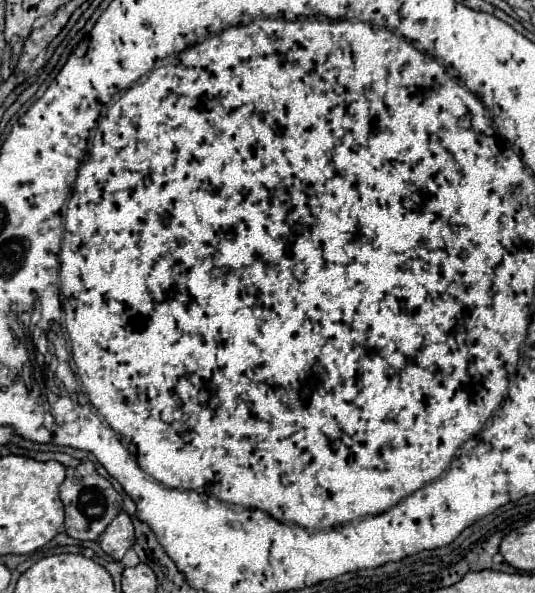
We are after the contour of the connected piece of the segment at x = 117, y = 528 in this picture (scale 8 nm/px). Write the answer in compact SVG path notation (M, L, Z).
M118 513L114 517L114 521L106 527L106 531L100 537L100 547L106 555L110 555L112 559L120 561L124 557L124 553L128 551L128 547L134 545L134 527L132 527L132 519L128 513Z

